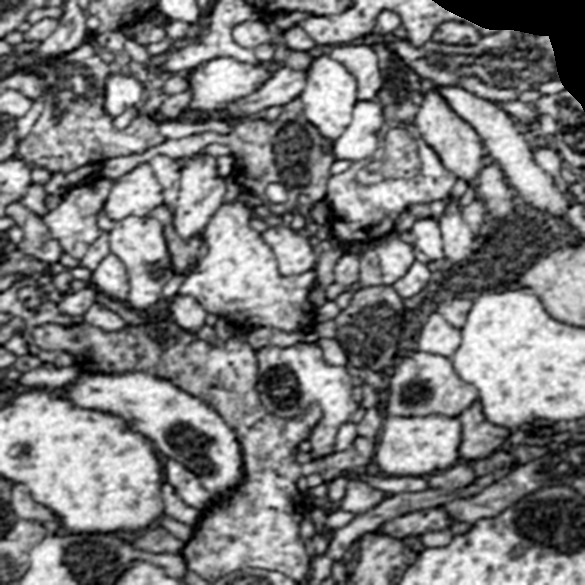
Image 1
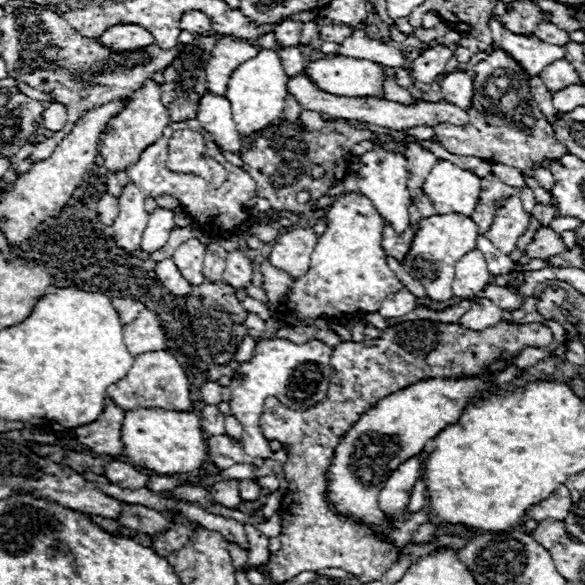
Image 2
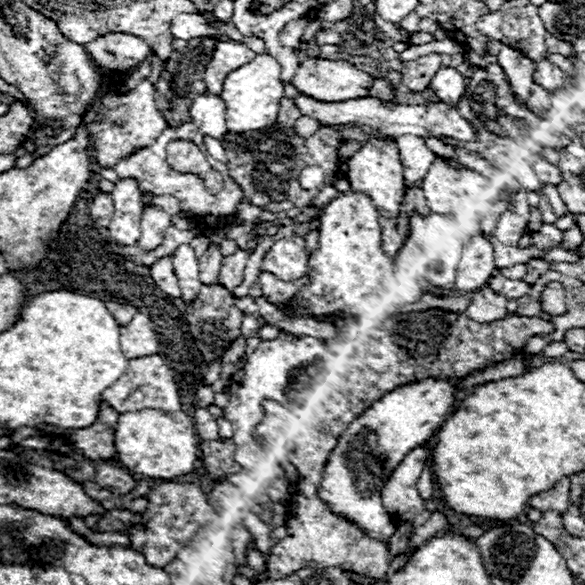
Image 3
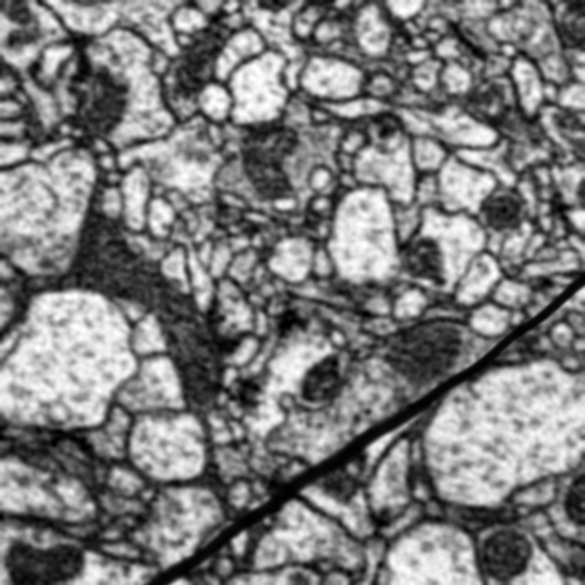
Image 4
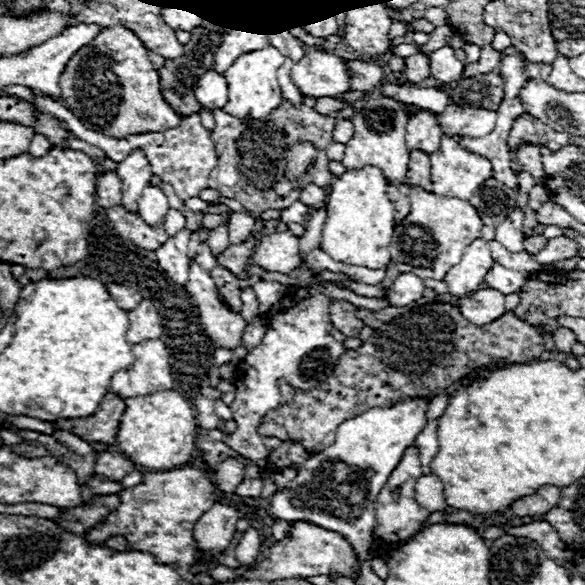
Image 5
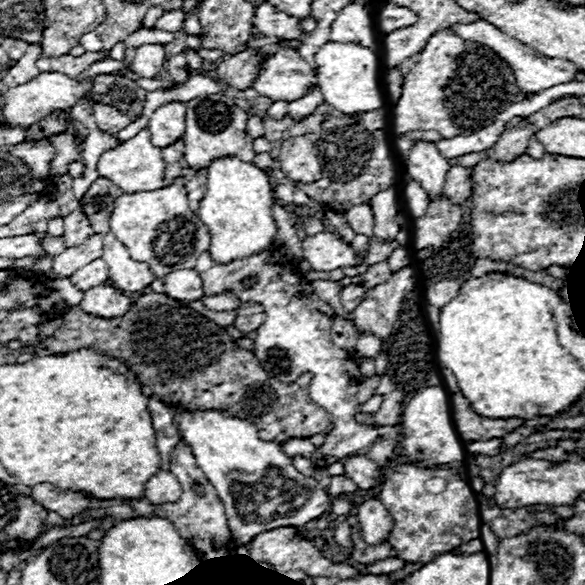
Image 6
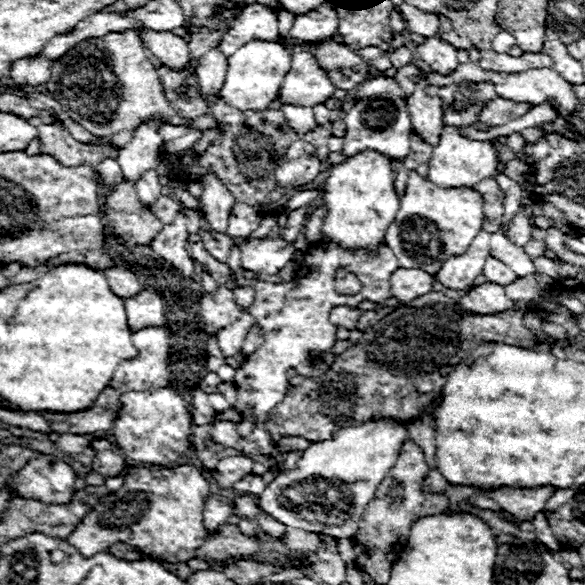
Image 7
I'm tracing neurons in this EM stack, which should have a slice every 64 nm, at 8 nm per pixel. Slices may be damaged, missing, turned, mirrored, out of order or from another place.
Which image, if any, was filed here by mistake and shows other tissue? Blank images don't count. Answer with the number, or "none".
none

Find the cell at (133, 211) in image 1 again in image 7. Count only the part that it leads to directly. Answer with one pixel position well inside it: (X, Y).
(456, 161)

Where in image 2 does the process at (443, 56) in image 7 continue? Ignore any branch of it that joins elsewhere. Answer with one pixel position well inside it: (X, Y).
(458, 87)

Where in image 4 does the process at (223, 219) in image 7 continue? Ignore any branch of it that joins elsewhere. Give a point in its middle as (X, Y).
(222, 254)

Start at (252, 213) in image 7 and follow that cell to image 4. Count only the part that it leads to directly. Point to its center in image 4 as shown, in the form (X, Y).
(239, 243)

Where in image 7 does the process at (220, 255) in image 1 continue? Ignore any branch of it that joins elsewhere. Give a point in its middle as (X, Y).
(361, 202)

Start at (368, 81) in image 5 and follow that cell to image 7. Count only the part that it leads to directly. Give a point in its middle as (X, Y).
(346, 71)

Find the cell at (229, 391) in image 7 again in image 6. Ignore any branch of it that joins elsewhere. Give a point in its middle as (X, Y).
(367, 386)

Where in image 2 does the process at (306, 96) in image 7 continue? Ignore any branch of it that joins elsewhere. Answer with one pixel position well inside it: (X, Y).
(346, 77)

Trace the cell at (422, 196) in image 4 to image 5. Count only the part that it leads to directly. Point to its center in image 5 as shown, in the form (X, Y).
(419, 169)

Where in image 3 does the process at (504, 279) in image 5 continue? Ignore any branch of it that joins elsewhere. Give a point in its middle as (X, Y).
(514, 290)

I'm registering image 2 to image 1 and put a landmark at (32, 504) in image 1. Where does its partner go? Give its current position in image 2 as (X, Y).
(552, 504)

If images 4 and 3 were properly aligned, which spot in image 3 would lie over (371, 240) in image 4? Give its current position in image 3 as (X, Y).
(359, 236)

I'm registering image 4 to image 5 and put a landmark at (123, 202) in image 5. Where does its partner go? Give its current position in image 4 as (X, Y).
(126, 207)

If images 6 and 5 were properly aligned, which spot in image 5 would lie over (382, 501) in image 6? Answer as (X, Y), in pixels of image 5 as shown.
(210, 502)

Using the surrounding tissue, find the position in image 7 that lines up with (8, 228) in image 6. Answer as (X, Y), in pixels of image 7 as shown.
(581, 229)

